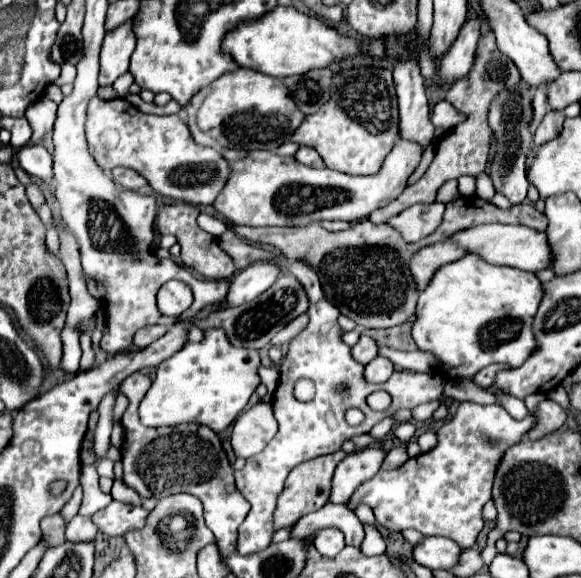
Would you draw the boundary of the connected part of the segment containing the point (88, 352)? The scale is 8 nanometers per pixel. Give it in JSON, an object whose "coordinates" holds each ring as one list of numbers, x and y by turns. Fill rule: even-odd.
{"coordinates":[[83,333,80,337,80,344,82,348,82,356,79,368,81,370,87,370,92,367,95,359,95,350,91,341,91,333]]}

